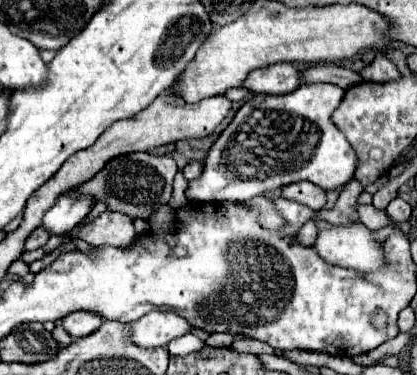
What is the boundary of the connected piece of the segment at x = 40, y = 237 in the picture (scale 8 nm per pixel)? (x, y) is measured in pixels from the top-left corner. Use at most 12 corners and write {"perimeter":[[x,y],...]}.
{"perimeter":[[42,226],[28,236],[26,250],[44,246],[50,238]]}

